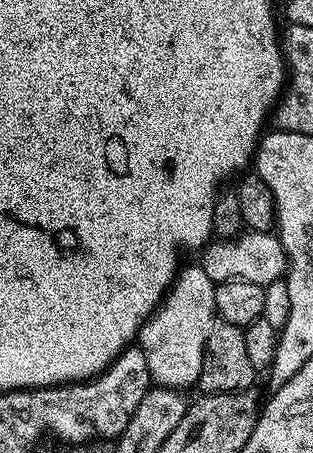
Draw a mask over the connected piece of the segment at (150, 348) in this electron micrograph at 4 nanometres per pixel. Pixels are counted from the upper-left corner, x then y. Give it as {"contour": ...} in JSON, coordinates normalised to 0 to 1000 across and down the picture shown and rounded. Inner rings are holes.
{"contour":[[[639,587],[581,589],[553,611],[553,627],[527,647],[524,662],[463,709],[444,735],[444,766],[470,790],[479,841],[498,854],[604,861],[604,854],[613,859],[626,850],[636,826],[649,817],[649,773],[661,755],[661,737],[674,728],[681,709],[693,704],[693,687],[687,684],[690,638],[693,629],[681,625],[681,618],[661,614],[661,596],[649,596]]]}

